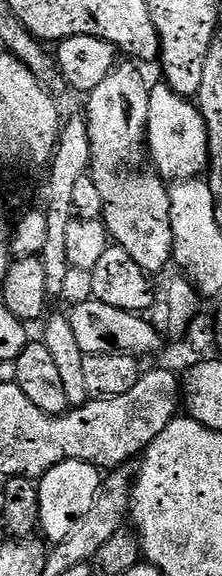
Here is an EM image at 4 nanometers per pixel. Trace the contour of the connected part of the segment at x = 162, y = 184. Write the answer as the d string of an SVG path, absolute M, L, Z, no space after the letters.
M124 60L111 70L87 95L88 110L88 143L92 153L90 173L94 184L98 184L98 193L104 201L102 221L107 228L111 241L137 261L138 266L145 270L149 276L156 273L164 265L173 261L173 242L170 222L170 196L165 179L155 172L144 174L146 166L146 135L148 133L148 92L150 82L144 79L141 67L135 61Z

